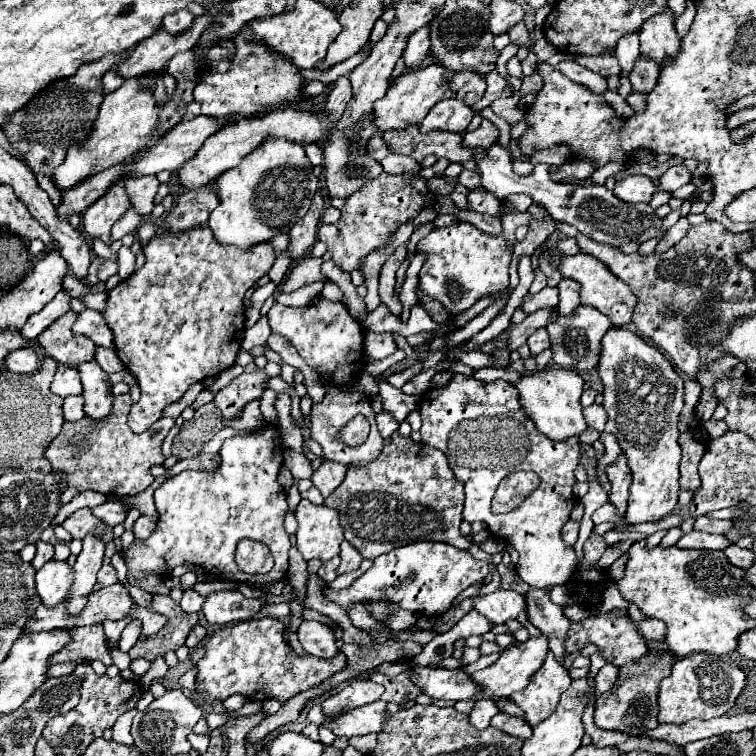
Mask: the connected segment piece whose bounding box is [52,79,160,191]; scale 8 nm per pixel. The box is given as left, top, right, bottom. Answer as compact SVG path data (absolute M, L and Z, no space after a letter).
M128 79L118 87L114 93L108 93L104 101L100 103L98 117L92 125L92 133L88 139L80 145L72 145L66 153L66 159L62 165L58 165L52 173L52 183L66 191L72 189L76 183L90 179L92 175L110 169L112 165L118 165L144 149L148 139L152 137L152 131L156 129L156 119L158 119L160 107L154 103L152 91L142 87L138 79Z

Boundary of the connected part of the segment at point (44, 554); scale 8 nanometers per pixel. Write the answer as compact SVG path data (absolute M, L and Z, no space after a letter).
M38 541L38 543L36 543L36 557L34 557L34 561L32 561L34 569L38 571L46 561L50 561L50 559L52 559L52 555L54 555L54 547L52 547L50 543Z

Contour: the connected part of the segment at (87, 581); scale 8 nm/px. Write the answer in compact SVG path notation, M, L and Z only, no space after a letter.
M86 535L84 549L80 551L74 565L74 583L66 597L66 615L78 615L84 609L88 601L86 597L92 593L92 587L96 585L96 573L102 567L102 557L102 535Z

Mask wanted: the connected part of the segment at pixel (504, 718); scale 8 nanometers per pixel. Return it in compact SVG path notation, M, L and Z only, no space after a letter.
M498 713L492 717L492 727L508 733L508 735L514 735L518 739L528 739L532 737L532 727L520 719L520 717L512 717L512 715L506 715L506 713Z

